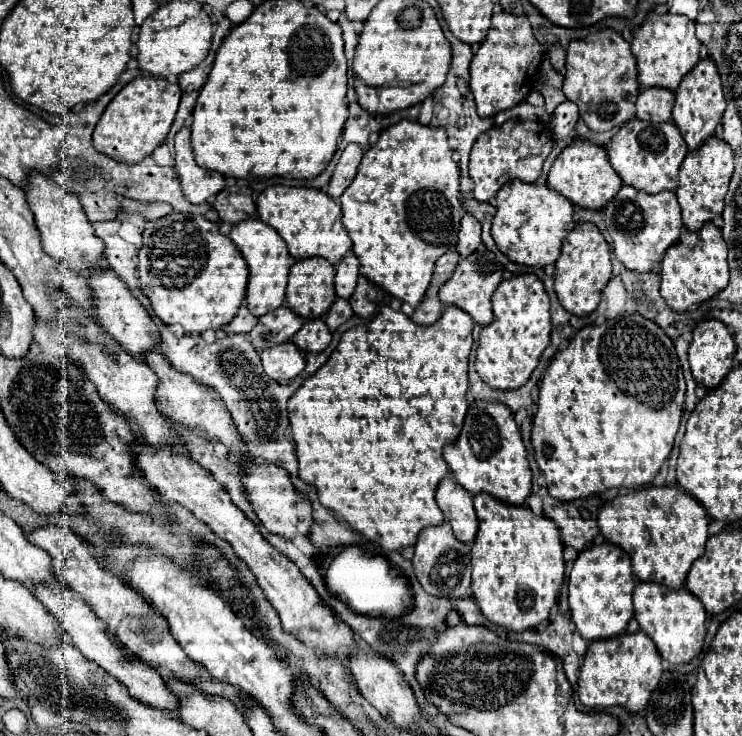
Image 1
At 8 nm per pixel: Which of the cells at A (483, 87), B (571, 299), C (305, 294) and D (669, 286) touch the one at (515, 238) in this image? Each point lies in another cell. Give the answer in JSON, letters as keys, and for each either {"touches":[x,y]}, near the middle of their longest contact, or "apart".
{"A":"apart","B":{"touches":[561,245]},"C":"apart","D":"apart"}

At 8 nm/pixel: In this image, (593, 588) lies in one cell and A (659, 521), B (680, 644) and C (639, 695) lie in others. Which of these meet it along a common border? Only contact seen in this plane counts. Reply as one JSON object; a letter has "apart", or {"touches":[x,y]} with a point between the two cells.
{"A":{"touches":[627,555]},"B":{"touches":[632,599]},"C":{"touches":[607,637]}}

